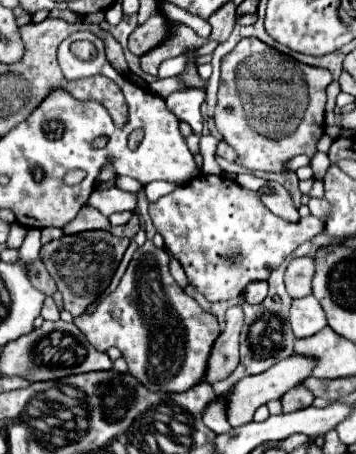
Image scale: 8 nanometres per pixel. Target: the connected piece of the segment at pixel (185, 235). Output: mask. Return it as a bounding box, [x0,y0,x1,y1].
[149,174,325,302]

